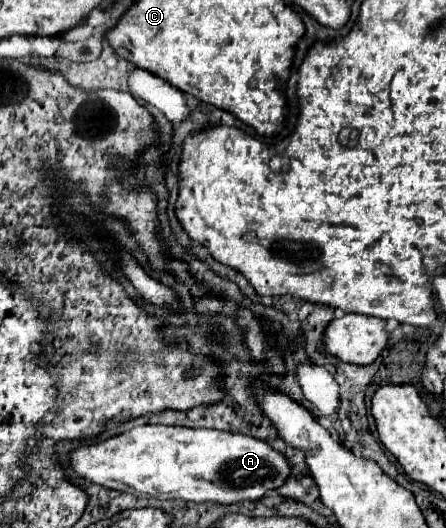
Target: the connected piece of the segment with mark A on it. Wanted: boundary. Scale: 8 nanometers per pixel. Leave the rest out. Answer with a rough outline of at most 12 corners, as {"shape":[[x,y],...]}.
{"shape":[[151,424],[75,450],[141,498],[261,500],[291,476],[259,438]]}

